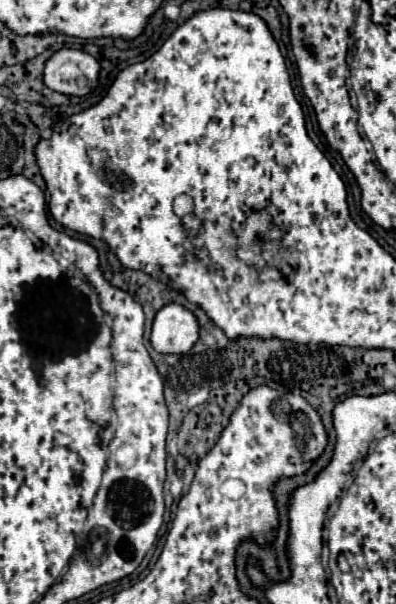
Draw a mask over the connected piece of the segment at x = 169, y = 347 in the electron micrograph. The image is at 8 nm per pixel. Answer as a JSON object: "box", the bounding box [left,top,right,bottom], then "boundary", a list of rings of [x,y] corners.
{"box":[150,303,198,353],"boundary":[[[170,303],[156,313],[150,341],[158,353],[188,353],[198,339],[198,319],[186,307]]]}

